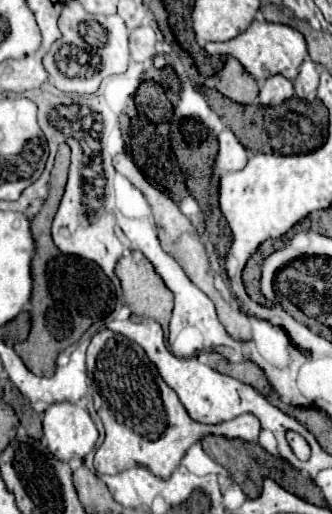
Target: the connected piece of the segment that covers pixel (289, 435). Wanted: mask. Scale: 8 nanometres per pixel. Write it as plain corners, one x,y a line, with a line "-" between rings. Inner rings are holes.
286,431
286,441
288,441
288,445
290,445
292,451
294,451
294,455
296,455
300,461
308,461
308,457
310,457
310,445
308,445
308,441
306,441
300,433
296,433
296,431

